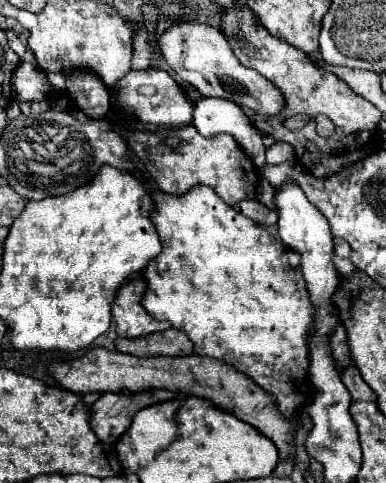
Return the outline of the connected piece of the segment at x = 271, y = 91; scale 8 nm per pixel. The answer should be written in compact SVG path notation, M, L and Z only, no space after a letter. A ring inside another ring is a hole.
M177 20L169 30L165 30L157 44L161 48L161 54L169 68L179 74L183 82L189 82L199 90L199 94L211 96L211 98L225 98L243 106L249 106L255 112L261 114L279 114L283 110L283 98L281 92L259 72L245 68L229 50L229 44L221 30L209 26L207 22L199 20Z

